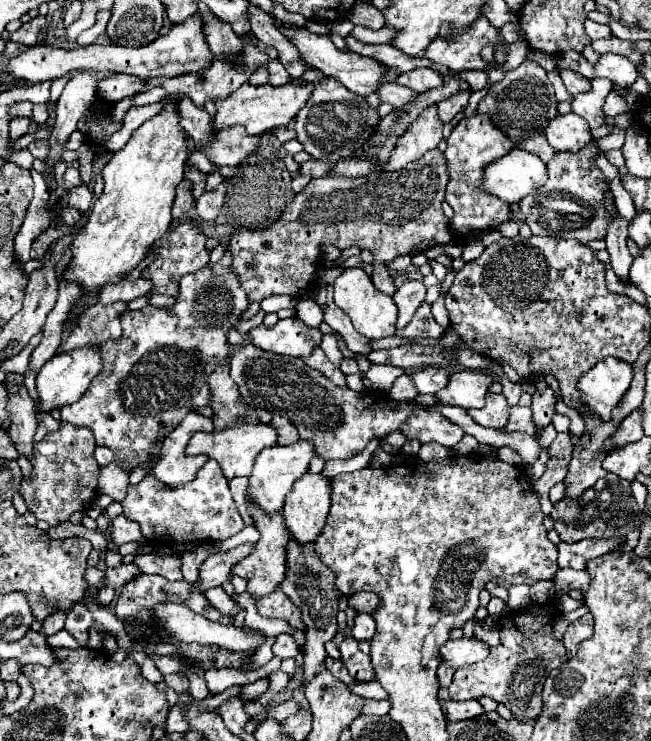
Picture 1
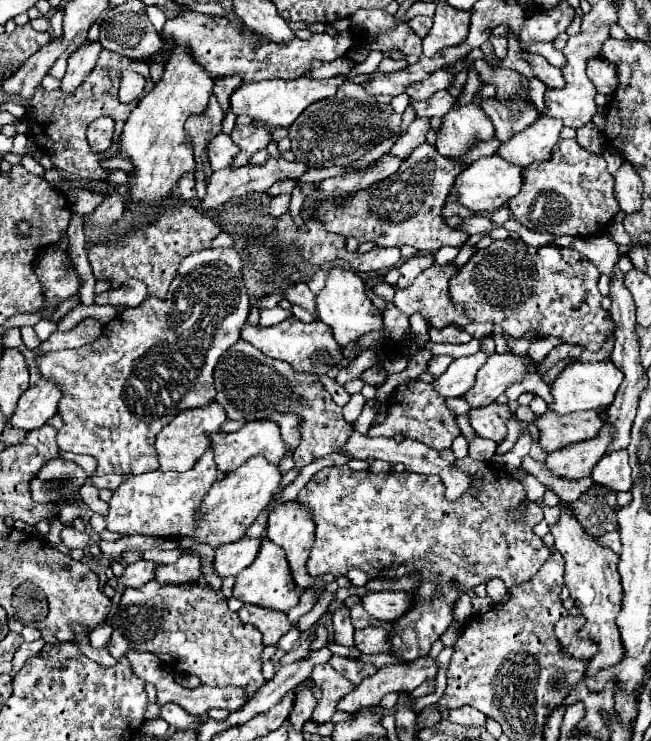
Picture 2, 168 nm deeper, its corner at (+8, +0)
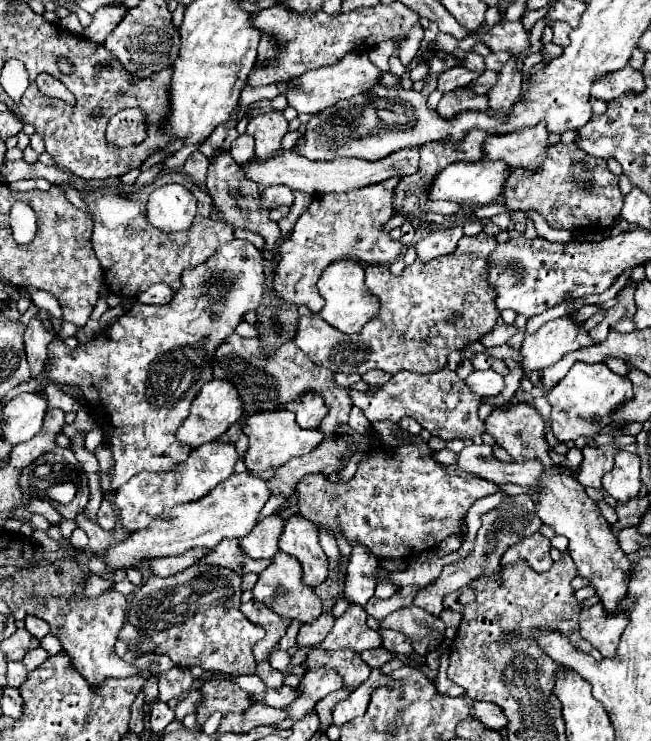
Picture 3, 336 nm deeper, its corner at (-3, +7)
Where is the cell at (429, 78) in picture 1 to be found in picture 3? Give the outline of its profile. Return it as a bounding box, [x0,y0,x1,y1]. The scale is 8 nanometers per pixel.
[437,65,481,93]

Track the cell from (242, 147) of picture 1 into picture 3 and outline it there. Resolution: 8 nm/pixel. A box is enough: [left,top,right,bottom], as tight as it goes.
[247,111,289,159]

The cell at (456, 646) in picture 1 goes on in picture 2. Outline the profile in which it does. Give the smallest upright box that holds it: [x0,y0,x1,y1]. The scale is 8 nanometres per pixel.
[338,656,438,712]

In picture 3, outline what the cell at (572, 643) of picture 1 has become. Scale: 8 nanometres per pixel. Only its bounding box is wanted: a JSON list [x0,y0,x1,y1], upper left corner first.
[579,603,629,657]

